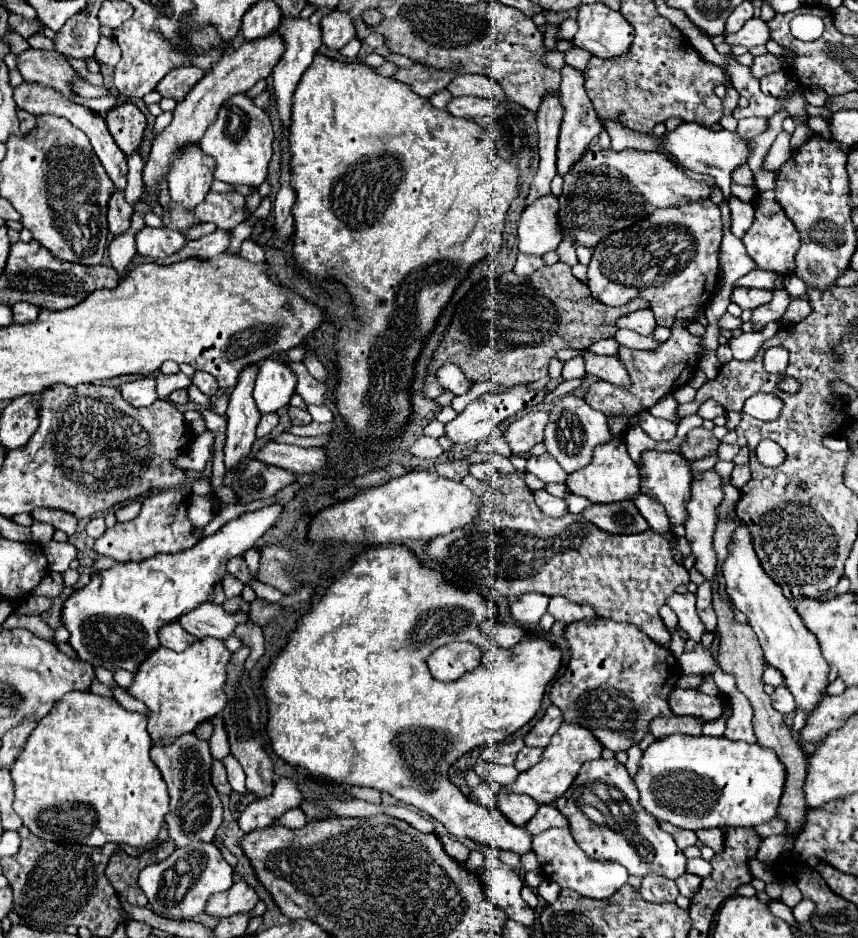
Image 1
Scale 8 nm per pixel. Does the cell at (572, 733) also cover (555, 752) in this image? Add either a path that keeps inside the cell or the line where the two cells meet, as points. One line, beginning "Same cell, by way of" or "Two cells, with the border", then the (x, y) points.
Same cell, by way of (565, 743)

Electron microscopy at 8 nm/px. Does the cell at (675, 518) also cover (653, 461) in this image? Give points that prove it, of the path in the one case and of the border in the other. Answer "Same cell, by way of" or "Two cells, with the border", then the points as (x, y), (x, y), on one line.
Same cell, by way of (656, 483)

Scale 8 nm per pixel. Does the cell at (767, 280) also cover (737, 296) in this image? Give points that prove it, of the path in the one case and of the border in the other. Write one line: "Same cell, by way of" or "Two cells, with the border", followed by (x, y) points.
Two cells, with the border (735, 287), (748, 287), (764, 289), (765, 291), (772, 291)

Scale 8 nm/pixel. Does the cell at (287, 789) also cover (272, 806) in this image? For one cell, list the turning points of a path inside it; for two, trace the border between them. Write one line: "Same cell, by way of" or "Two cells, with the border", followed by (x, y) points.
Same cell, by way of (278, 797)

